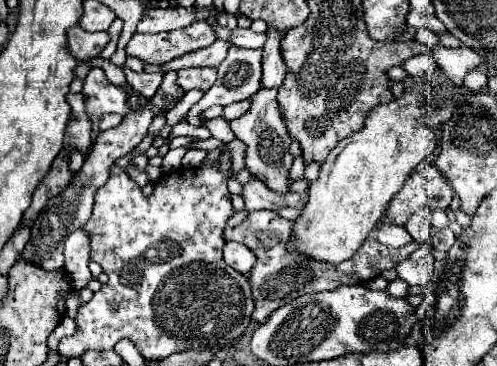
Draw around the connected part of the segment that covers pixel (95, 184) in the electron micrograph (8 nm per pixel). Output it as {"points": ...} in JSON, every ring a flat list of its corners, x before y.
{"points":[[169,71,169,73,165,73,163,83,157,89,155,97,149,99,147,107,135,109,131,115,123,117,121,125,99,133,99,137,95,139,95,145,89,151,83,167,73,175,71,183,67,185,67,191,61,191,59,195,51,197,47,201,47,205,43,207,43,211,37,215,33,231,31,231,31,239,27,241,27,245,25,245,23,253,21,253,21,257,25,261,37,263,43,269,61,269,63,267,63,245,65,245,65,239,75,229,81,229,81,225,91,217,91,211,93,211,93,205,95,205,95,191,101,187,103,181,109,179,109,171,115,165,115,159,119,159,119,157,127,155,129,151,133,151,141,143,141,139,145,137,145,133,147,133,149,125,153,123,155,115,167,113,177,101,183,99,183,95,185,95,185,89,181,85,177,85,177,71]]}

